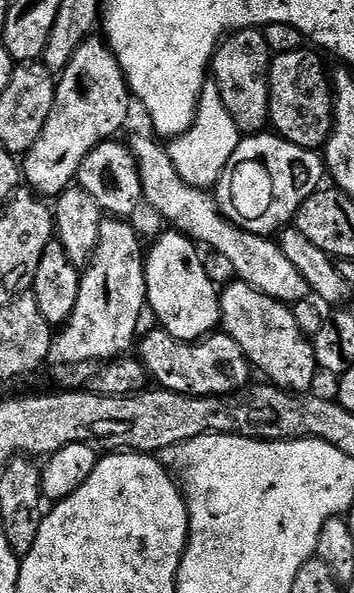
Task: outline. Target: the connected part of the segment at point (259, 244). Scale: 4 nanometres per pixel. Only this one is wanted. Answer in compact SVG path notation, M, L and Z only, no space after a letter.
M153 136L150 137L138 137L132 141L145 204L151 205L170 224L167 226L186 234L199 246L207 245L208 248L215 249L234 268L233 276L256 287L256 291L279 303L295 303L294 301L302 301L305 297L309 298L310 287L304 275L300 275L300 271L296 271L296 267L285 258L279 242L270 237L249 233L232 224L224 214L218 212L217 200L207 190L192 187L184 183L184 179L180 179L180 171L176 171L176 163L172 163L169 148Z

